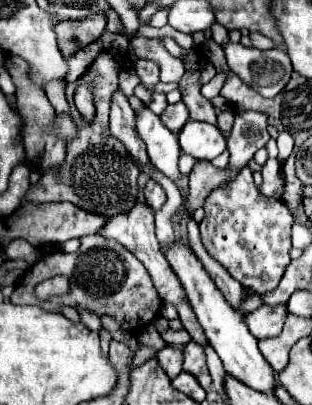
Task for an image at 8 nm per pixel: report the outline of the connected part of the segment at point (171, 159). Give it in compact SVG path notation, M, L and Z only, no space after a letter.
M147 107L141 113L137 113L137 131L147 145L147 153L149 153L149 159L153 161L153 165L163 175L177 181L181 177L181 173L177 169L177 159L181 155L177 135L173 135L163 125L163 121L155 113L151 113Z

